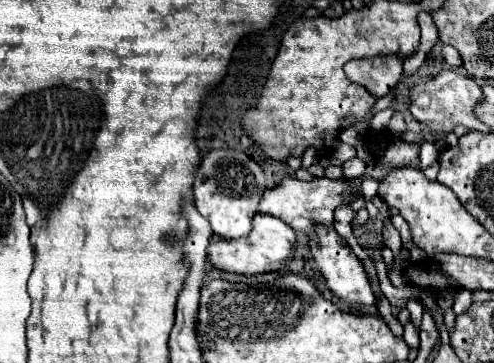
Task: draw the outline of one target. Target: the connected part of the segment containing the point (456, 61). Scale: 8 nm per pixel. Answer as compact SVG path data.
M442 45L442 55L450 67L462 67L462 57L452 45Z

